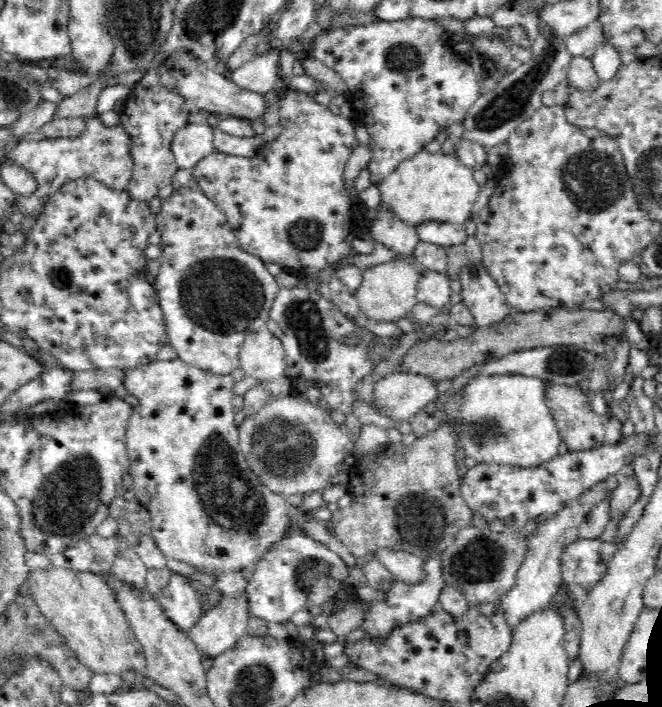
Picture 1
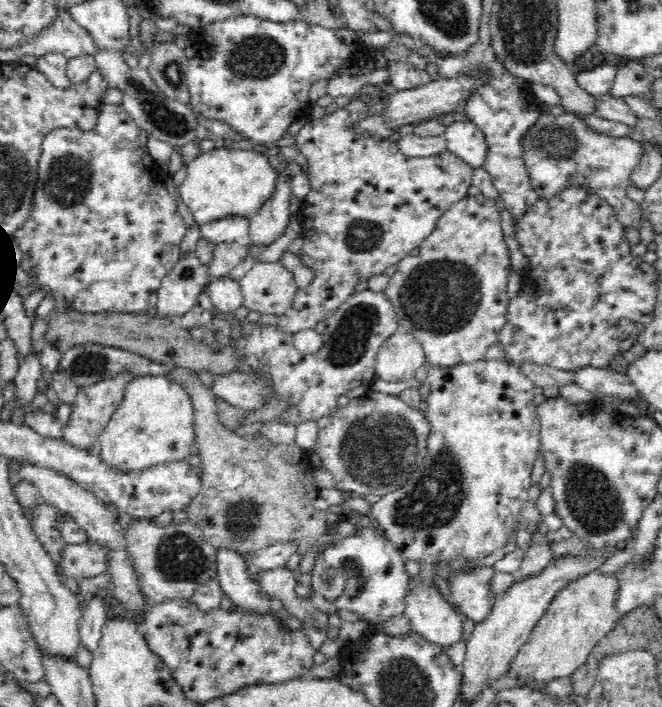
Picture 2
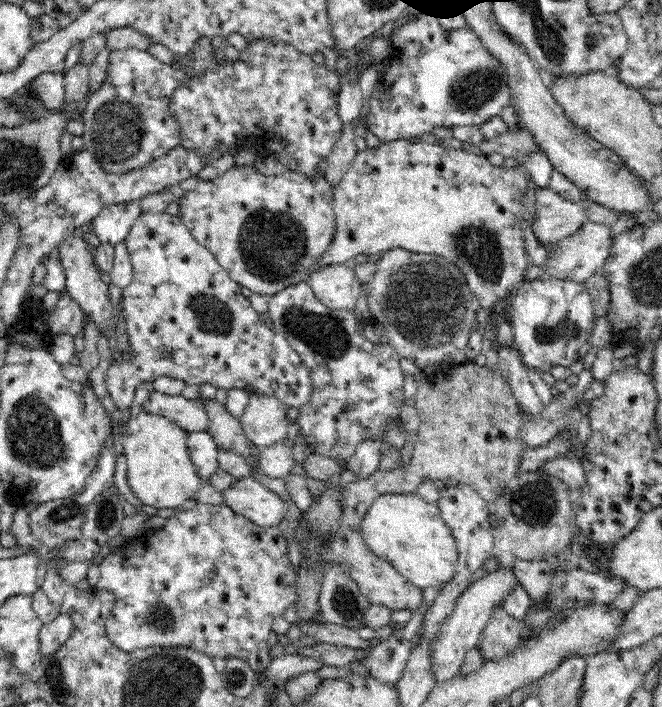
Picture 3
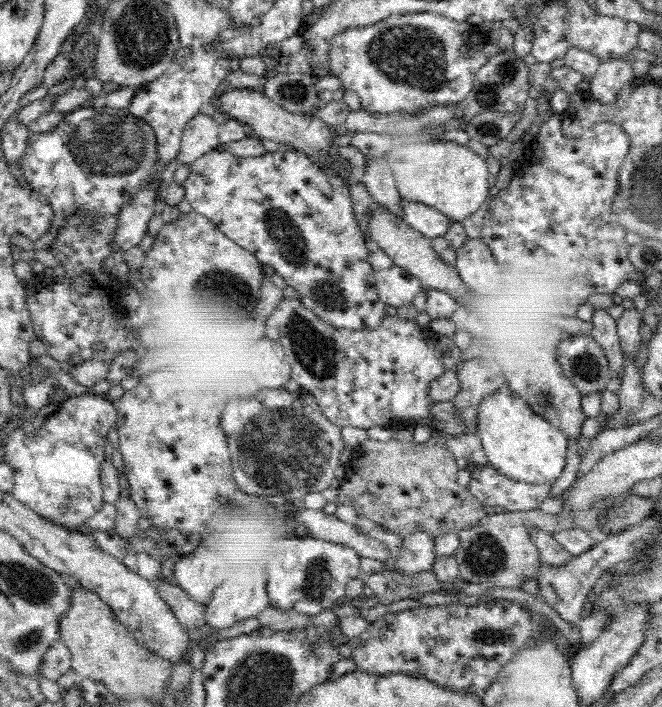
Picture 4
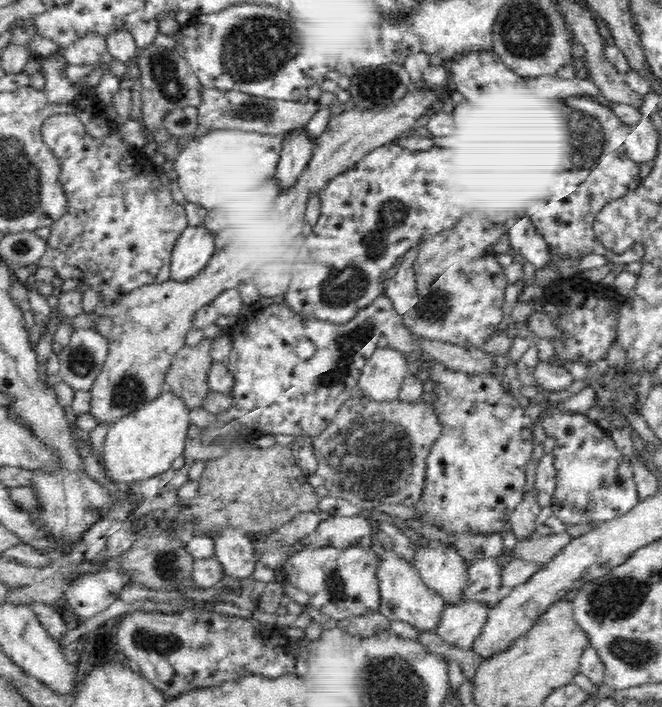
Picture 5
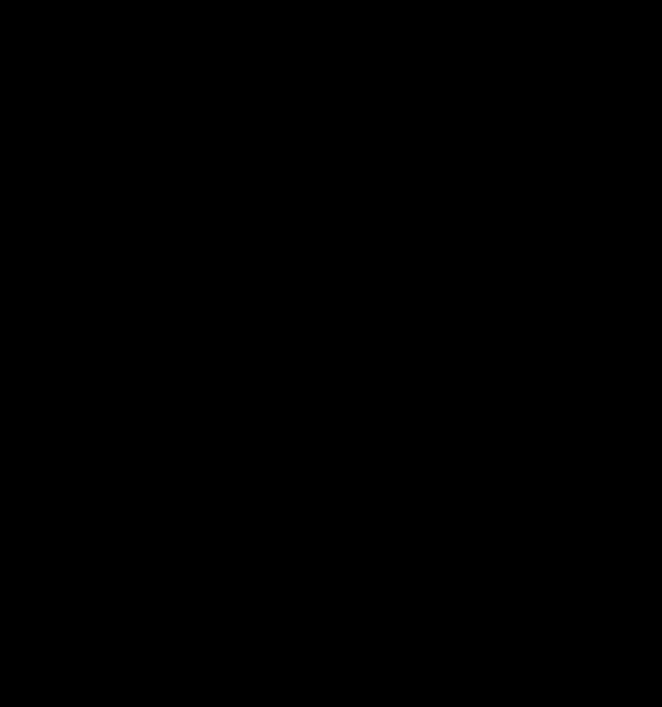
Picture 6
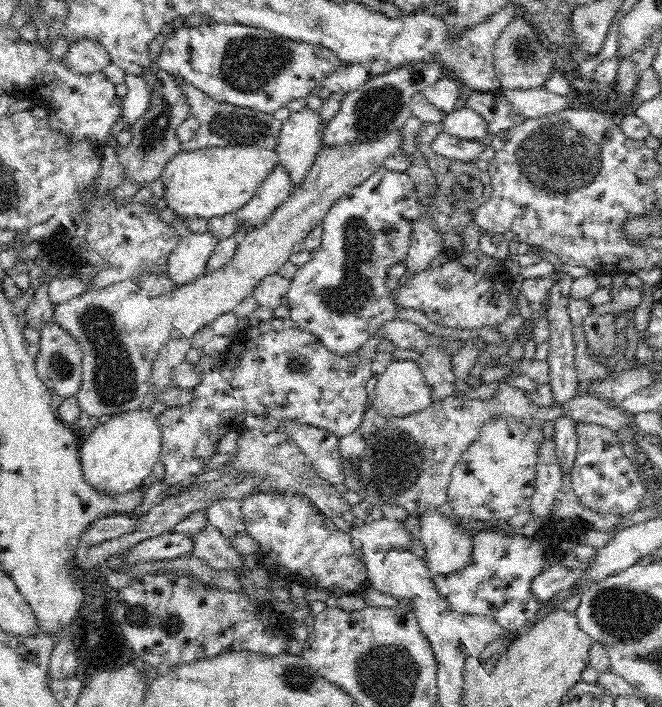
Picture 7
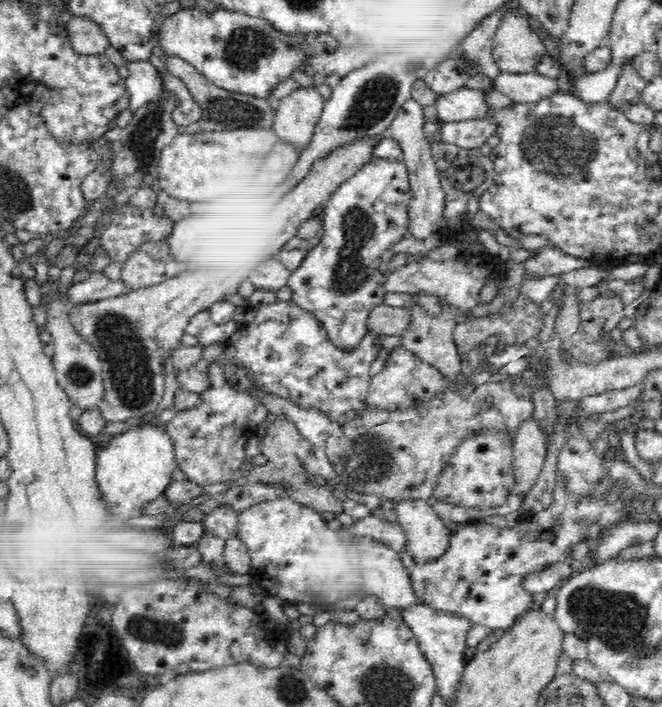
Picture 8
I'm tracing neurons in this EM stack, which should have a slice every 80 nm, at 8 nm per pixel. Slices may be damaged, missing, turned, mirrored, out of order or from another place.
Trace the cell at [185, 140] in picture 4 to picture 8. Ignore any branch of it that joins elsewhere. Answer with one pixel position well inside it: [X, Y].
[466, 105]

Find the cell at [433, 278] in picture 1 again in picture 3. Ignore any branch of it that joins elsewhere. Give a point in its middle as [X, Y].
[276, 461]

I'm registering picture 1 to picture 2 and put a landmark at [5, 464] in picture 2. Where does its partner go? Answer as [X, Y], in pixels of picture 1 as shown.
[656, 464]

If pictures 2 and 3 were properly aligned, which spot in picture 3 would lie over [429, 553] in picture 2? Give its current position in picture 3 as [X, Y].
[528, 252]

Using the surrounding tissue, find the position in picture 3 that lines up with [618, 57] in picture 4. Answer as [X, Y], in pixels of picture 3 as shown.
[37, 644]

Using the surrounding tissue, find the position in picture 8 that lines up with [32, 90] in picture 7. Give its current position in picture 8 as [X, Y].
[32, 76]

